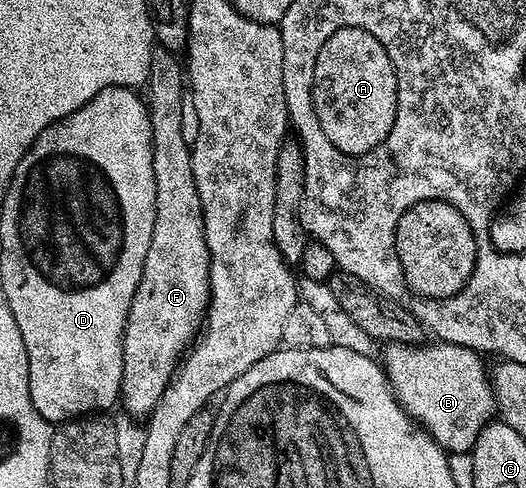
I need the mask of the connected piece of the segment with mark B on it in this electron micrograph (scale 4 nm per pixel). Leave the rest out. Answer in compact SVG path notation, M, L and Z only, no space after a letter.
M438 341L422 345L388 343L382 351L381 366L403 410L444 451L470 452L481 429L492 422L497 411L489 367L483 364L484 356L468 347Z

